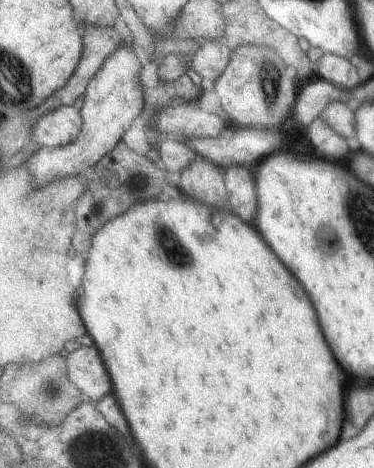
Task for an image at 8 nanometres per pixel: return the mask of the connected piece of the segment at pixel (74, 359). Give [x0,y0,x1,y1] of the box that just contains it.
[69,345,115,403]

